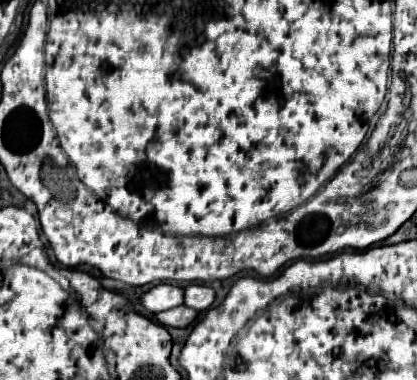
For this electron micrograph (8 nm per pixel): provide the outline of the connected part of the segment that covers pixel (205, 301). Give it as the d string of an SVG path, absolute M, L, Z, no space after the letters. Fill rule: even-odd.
M189 285L185 289L185 305L195 311L207 311L215 301L215 291L209 285Z

